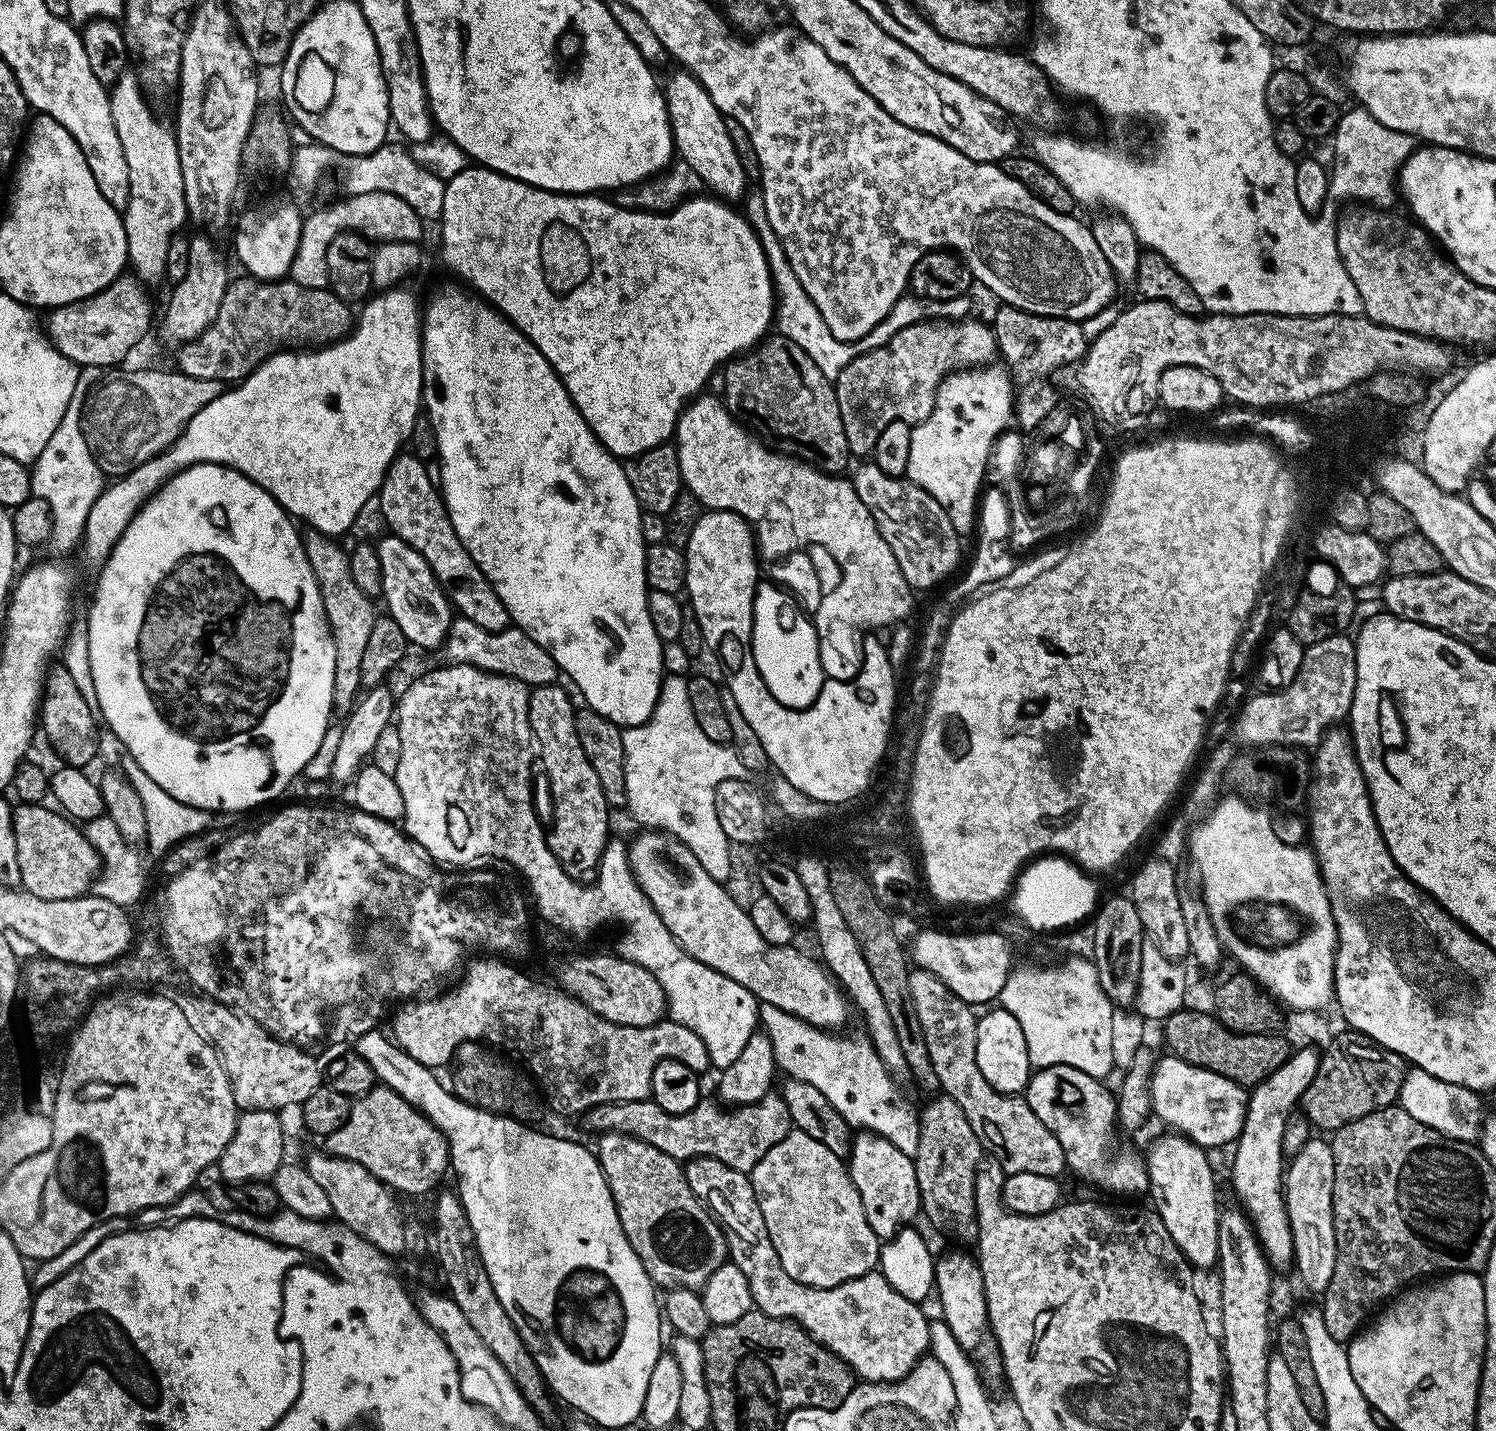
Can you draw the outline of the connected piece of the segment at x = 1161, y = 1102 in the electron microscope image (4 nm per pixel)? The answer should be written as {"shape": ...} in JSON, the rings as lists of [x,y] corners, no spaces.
{"shape":[[[1171,1054],[1165,1057],[1157,1061],[1149,1084],[1153,1115],[1172,1127],[1169,1129],[1205,1150],[1235,1143],[1245,1124],[1249,1091],[1214,1071],[1194,1066],[1188,1060]]]}

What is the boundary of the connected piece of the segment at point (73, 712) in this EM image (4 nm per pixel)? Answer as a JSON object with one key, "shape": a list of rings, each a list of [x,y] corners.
{"shape":[[[56,662],[49,667],[42,685],[42,699],[38,709],[38,724],[42,736],[52,743],[52,748],[61,756],[63,763],[70,768],[89,767],[88,763],[96,756],[100,744],[96,741],[96,721],[98,716],[90,712],[86,701],[74,682],[73,675],[63,662]]]}

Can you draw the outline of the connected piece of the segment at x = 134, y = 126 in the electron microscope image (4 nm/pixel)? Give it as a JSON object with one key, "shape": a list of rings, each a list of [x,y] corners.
{"shape":[[[131,70],[121,72],[116,83],[110,88],[110,110],[114,114],[114,130],[118,130],[118,142],[122,142],[122,154],[126,154],[126,170],[130,170],[128,204],[122,209],[128,264],[141,281],[149,282],[148,280],[158,278],[160,280],[165,275],[164,267],[170,240],[184,228],[183,224],[188,220],[188,207],[182,186],[182,162],[178,162],[176,133],[152,113],[151,106],[144,101],[144,95],[146,92],[137,73]]]}

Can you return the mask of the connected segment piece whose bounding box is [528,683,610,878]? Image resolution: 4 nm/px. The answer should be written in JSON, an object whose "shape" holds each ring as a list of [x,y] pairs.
{"shape":[[[559,683],[537,684],[528,693],[528,721],[532,727],[532,738],[535,751],[538,753],[538,764],[544,767],[548,780],[552,783],[552,829],[546,832],[548,849],[560,863],[566,875],[573,878],[588,878],[600,866],[600,859],[610,839],[608,833],[608,815],[610,809],[606,802],[606,794],[602,794],[602,785],[598,783],[598,773],[590,766],[590,758],[586,758],[586,750],[582,750],[582,742],[578,742],[576,729],[576,708],[568,697],[568,692],[560,688]]]}

